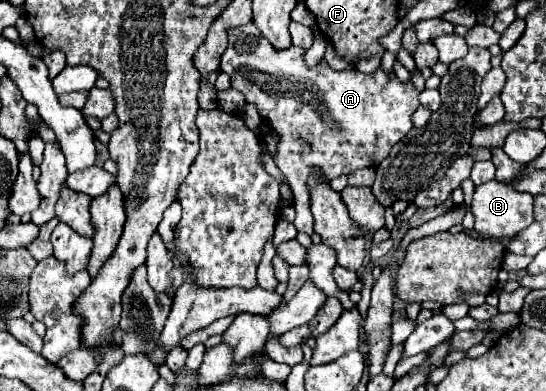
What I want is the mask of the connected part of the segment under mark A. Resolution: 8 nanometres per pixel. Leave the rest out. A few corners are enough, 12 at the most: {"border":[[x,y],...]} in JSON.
{"border":[[253,22],[221,72],[277,132],[273,160],[313,234],[307,178],[375,168],[419,90],[381,66],[305,64]]}

